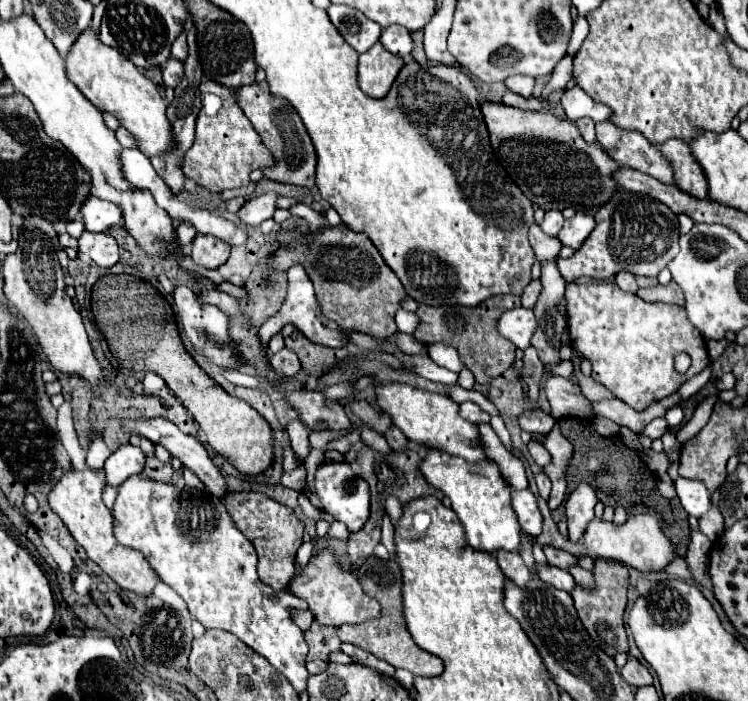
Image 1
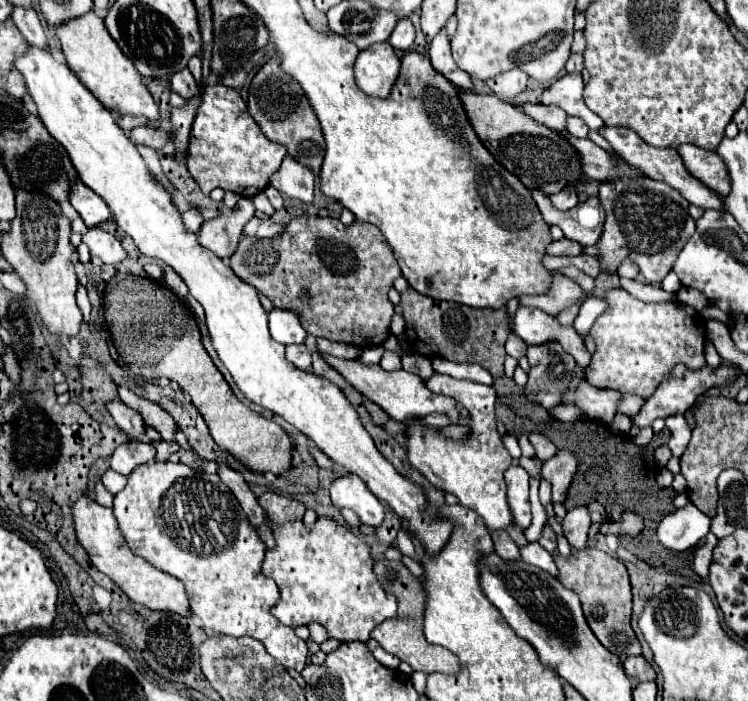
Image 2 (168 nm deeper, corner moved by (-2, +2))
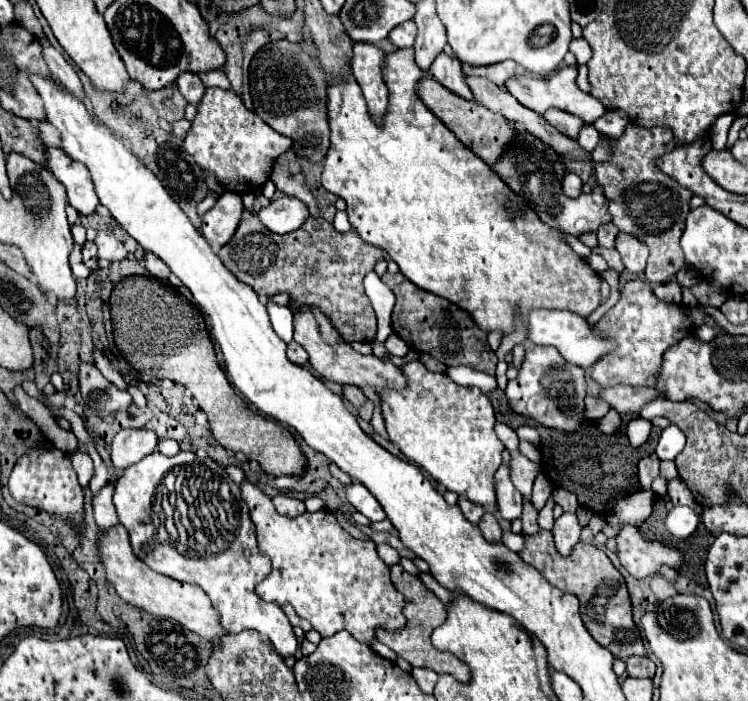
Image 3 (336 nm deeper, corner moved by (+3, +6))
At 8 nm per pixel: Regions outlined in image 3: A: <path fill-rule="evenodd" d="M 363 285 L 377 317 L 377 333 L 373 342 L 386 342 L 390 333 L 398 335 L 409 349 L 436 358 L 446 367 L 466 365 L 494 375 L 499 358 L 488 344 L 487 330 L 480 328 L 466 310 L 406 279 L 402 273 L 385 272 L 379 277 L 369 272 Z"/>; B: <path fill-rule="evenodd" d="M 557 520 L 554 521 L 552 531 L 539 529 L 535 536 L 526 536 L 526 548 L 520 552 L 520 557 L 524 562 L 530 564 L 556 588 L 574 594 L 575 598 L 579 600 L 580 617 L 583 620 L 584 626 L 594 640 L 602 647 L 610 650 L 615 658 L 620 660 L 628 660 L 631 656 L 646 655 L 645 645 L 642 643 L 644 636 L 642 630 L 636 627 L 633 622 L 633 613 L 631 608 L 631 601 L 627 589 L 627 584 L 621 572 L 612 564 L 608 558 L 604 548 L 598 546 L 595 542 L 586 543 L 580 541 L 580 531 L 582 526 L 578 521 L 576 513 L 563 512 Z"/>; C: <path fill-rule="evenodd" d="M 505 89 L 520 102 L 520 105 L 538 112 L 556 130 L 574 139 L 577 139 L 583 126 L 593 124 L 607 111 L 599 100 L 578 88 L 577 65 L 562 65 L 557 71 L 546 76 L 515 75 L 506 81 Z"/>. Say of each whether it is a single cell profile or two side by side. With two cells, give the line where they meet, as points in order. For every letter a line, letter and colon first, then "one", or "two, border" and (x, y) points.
A: two, border (381, 277), (381, 281), (394, 297), (390, 313), (390, 325), (393, 332)
B: two, border (552, 531), (554, 546), (563, 555), (567, 555), (579, 540)
C: two, border (541, 114), (549, 108), (559, 108), (576, 115), (585, 124)

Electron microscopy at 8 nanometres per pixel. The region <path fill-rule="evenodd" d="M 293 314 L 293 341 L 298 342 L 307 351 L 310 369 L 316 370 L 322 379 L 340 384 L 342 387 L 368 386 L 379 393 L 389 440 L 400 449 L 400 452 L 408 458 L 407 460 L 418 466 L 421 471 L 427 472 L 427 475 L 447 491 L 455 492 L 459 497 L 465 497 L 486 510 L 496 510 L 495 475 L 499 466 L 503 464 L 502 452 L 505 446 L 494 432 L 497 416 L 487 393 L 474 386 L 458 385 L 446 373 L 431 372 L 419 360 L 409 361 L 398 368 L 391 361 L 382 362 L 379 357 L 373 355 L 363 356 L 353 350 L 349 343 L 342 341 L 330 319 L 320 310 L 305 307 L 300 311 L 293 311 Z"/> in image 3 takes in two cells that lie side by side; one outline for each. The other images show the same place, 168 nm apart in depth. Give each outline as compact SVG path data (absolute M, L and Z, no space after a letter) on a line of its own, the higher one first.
M305 307L300 311L293 311L294 332L293 341L304 347L309 356L310 369L316 370L322 379L332 381L340 386L356 386L358 388L372 388L379 393L384 390L402 390L407 386L407 380L401 368L394 366L391 361L382 362L376 356L363 356L353 350L349 343L342 341L338 331L333 328L330 319L322 311Z
M409 361L401 366L407 386L402 390L379 391L382 415L390 442L400 449L410 463L427 472L446 490L465 497L470 502L494 511L497 507L495 475L502 462L504 444L494 432L496 412L487 393L474 386L456 384L446 373L431 372L419 362Z

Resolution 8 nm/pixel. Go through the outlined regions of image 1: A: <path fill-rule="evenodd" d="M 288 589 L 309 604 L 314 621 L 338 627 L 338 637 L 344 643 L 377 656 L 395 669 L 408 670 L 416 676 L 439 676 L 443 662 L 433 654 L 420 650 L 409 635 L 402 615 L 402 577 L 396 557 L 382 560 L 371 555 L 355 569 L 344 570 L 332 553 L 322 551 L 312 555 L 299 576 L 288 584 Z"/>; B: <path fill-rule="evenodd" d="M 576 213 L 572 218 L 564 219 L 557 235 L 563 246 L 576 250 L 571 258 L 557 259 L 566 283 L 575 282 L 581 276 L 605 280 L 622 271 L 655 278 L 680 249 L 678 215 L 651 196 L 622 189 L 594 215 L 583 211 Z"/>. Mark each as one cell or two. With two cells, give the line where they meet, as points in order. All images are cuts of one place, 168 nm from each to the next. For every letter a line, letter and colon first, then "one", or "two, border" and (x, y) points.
A: two, border (354, 570), (353, 575), (361, 588), (379, 604), (379, 615), (338, 627)
B: two, border (594, 215), (595, 225), (576, 251)

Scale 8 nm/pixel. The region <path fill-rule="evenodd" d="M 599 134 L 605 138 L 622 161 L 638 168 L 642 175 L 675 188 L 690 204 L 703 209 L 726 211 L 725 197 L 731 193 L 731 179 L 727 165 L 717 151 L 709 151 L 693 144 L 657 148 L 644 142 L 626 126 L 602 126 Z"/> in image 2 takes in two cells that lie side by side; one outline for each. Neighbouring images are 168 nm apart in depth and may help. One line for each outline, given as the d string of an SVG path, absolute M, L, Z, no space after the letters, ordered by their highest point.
M603 125L598 132L610 144L613 151L621 157L622 161L628 163L630 166L634 166L634 168L638 168L642 175L675 188L675 190L683 195L683 198L686 198L694 206L703 209L726 211L725 197L715 193L708 186L704 186L703 182L700 182L695 176L689 173L681 155L675 147L657 148L651 146L647 142L644 142L634 130L626 128L626 126L610 127Z
M683 144L677 150L687 171L720 196L731 193L731 179L727 165L717 151L709 151L693 144Z

